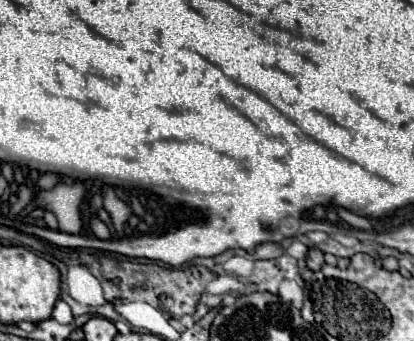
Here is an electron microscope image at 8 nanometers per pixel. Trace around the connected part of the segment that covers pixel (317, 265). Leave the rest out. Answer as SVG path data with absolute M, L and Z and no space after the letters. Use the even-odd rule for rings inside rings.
M310 248L308 250L308 260L306 260L306 266L312 270L312 272L318 272L322 266L324 266L324 254L318 250L318 248Z

